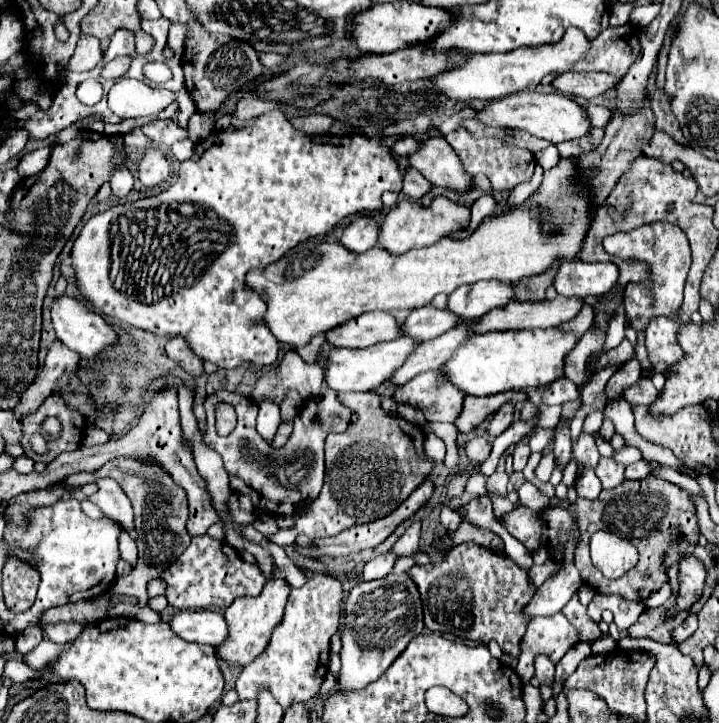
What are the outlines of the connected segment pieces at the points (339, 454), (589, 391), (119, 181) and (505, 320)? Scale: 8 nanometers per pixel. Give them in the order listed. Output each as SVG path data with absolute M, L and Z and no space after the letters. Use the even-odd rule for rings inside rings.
M351 392L351 394L339 394L337 398L339 398L341 404L355 410L359 420L349 424L349 428L343 433L328 434L325 442L325 484L323 484L319 498L313 500L305 510L299 510L295 514L295 526L293 528L279 530L279 532L267 536L269 542L273 542L281 548L291 546L295 542L297 534L305 534L307 538L327 538L327 536L335 536L335 534L339 534L339 532L343 532L343 530L347 530L355 524L367 524L367 522L373 522L373 520L387 516L419 484L423 484L423 480L431 472L433 462L425 458L425 450L423 450L425 434L423 434L423 430L419 426L407 422L407 420L389 416L381 408L383 398L379 394Z
M607 364L605 368L601 368L599 372L595 372L589 382L583 386L581 390L581 396L583 396L583 404L581 404L581 410L575 414L573 422L571 422L571 438L575 442L575 436L579 434L579 430L583 430L583 420L591 414L591 412L603 412L605 406L607 406L607 398L603 394L605 390L605 384L609 382L609 378L619 370L621 364Z
M115 156L113 162L115 162L115 164L121 164L121 166L113 172L113 178L111 178L111 190L113 190L113 196L125 198L125 196L131 192L131 188L133 188L133 176L131 176L131 172L127 170L127 166L123 164L121 156Z
M557 296L553 302L543 300L543 304L519 304L517 300L513 300L513 304L505 304L503 308L495 308L485 316L467 322L475 334L509 328L551 328L573 320L581 306L581 298L565 296Z

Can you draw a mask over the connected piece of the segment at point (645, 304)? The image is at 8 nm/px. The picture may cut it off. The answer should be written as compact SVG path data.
M671 222L645 224L643 228L635 228L631 232L611 234L603 240L603 248L607 254L617 256L629 262L643 262L649 270L651 284L627 284L625 288L625 324L635 332L643 332L647 324L659 316L675 318L683 304L683 284L687 278L687 270L691 266L691 250L687 244L687 236L683 230Z

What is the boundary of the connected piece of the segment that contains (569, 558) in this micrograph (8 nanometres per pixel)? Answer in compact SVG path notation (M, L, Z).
M570 539L565 550L563 568L543 582L543 586L537 590L535 600L527 606L529 616L553 616L561 612L561 608L573 598L573 594L583 584L579 570L573 566L573 548L577 541Z

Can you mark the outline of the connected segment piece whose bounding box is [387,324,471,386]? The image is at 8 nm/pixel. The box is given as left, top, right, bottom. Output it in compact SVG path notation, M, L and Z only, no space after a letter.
M461 324L457 328L451 328L451 332L445 332L429 342L421 342L403 362L401 368L397 368L387 382L391 382L393 386L403 386L405 382L409 382L413 376L417 376L419 372L427 372L427 370L437 370L447 356L451 356L451 352L455 352L455 348L459 344L463 344L463 340L467 340L471 332L467 332L467 324Z

